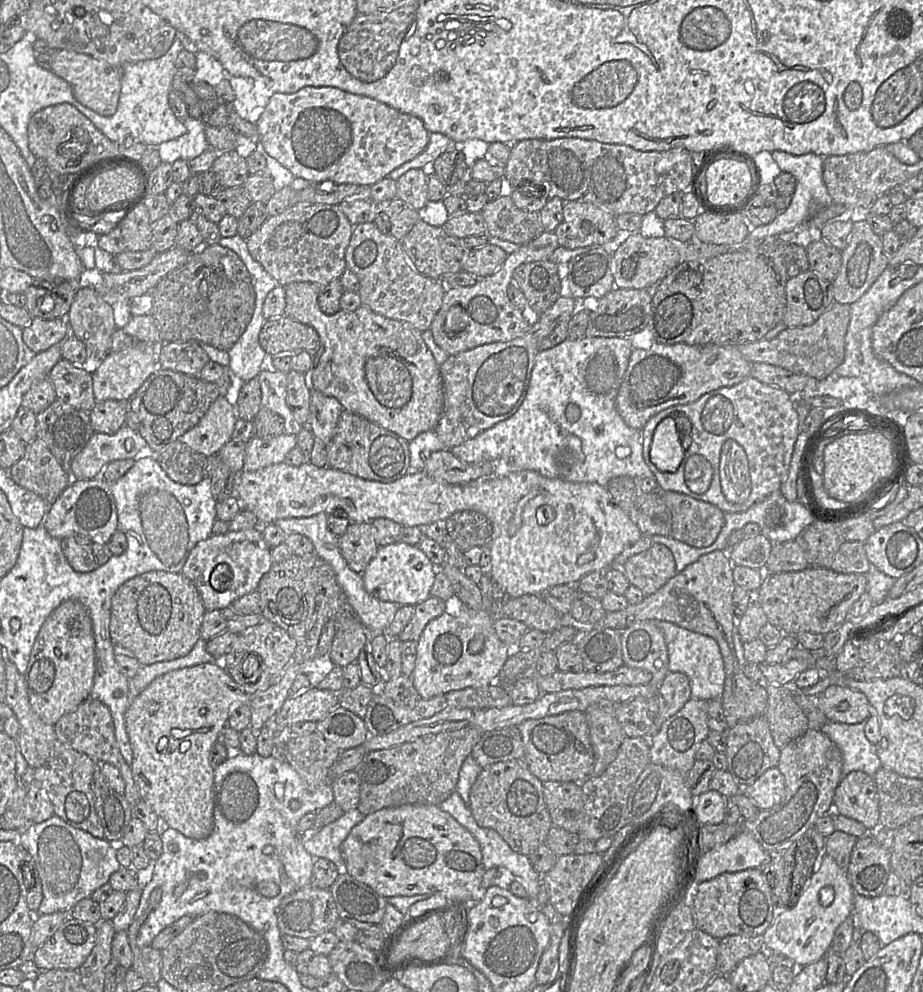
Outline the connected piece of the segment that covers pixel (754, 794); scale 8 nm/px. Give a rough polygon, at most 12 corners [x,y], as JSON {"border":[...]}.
{"border":[[777,767],[742,792],[761,810],[779,804],[785,779]]}

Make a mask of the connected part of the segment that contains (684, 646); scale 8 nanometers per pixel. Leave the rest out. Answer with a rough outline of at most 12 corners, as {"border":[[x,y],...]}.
{"border":[[654,621],[668,671],[684,673],[691,699],[719,700],[725,681],[717,642]]}

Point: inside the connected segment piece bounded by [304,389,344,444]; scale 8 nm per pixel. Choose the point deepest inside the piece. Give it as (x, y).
(324, 411)

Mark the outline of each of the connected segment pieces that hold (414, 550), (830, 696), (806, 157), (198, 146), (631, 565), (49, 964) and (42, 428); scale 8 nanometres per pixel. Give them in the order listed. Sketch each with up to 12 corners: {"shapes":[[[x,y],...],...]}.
{"shapes":[[[379,546],[362,577],[375,598],[415,606],[437,567],[417,546]],[[831,685],[818,694],[828,721],[857,724],[872,715],[865,694]],[[771,154],[795,177],[788,208],[750,227],[763,240],[790,231],[833,203],[823,181],[824,157]],[[189,116],[184,135],[157,146],[162,162],[189,161],[210,148],[205,123]],[[657,543],[621,569],[645,596],[677,574],[671,550]],[[69,916],[33,962],[78,970],[96,940],[95,924]],[[56,399],[37,414],[37,439],[69,474],[95,432],[89,413]]]}

